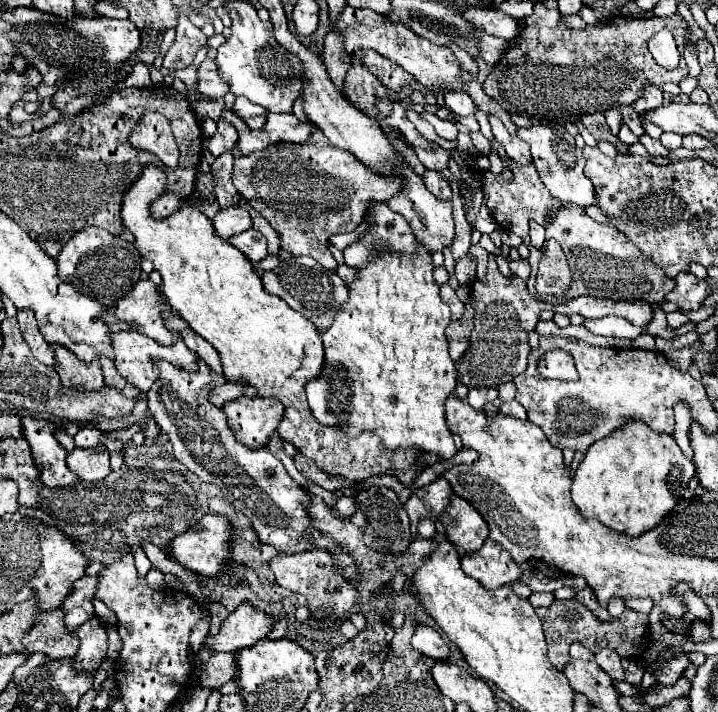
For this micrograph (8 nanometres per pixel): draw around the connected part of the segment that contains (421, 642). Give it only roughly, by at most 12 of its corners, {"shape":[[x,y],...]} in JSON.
{"shape":[[419,624],[411,646],[433,660],[447,660],[443,634]]}

